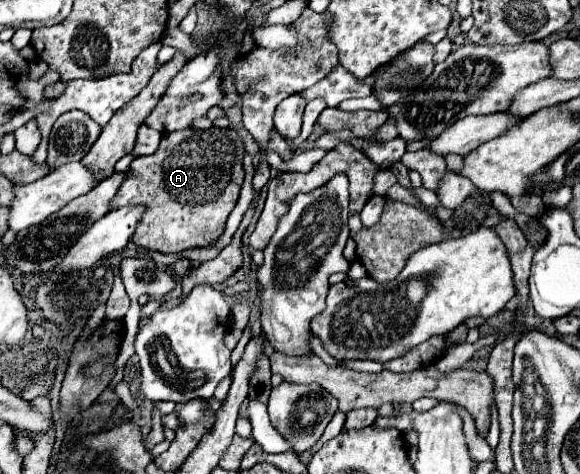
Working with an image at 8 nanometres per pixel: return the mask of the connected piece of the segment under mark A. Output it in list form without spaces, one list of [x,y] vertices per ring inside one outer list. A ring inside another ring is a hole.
[[[215,126],[207,130],[175,130],[161,138],[161,144],[155,154],[139,156],[131,162],[125,174],[125,182],[115,194],[109,212],[123,206],[145,206],[143,218],[137,222],[137,228],[131,236],[131,242],[135,246],[157,250],[163,254],[179,254],[193,248],[205,248],[223,234],[225,222],[237,204],[243,176],[243,142],[235,130]]]

